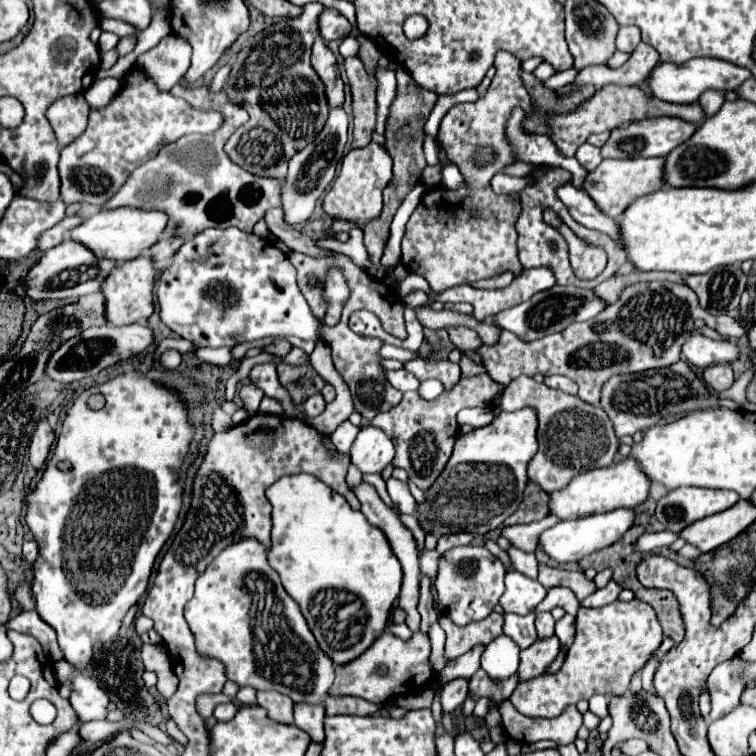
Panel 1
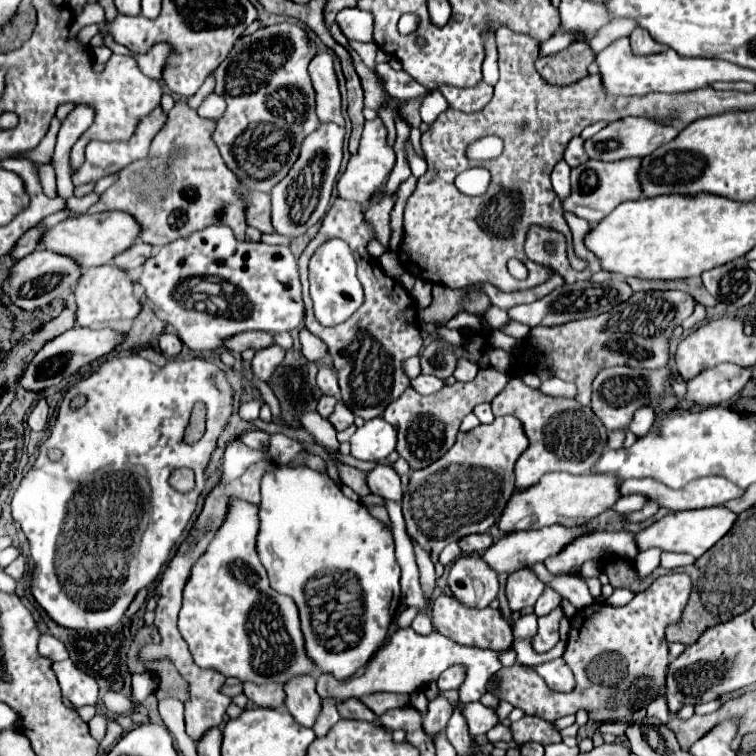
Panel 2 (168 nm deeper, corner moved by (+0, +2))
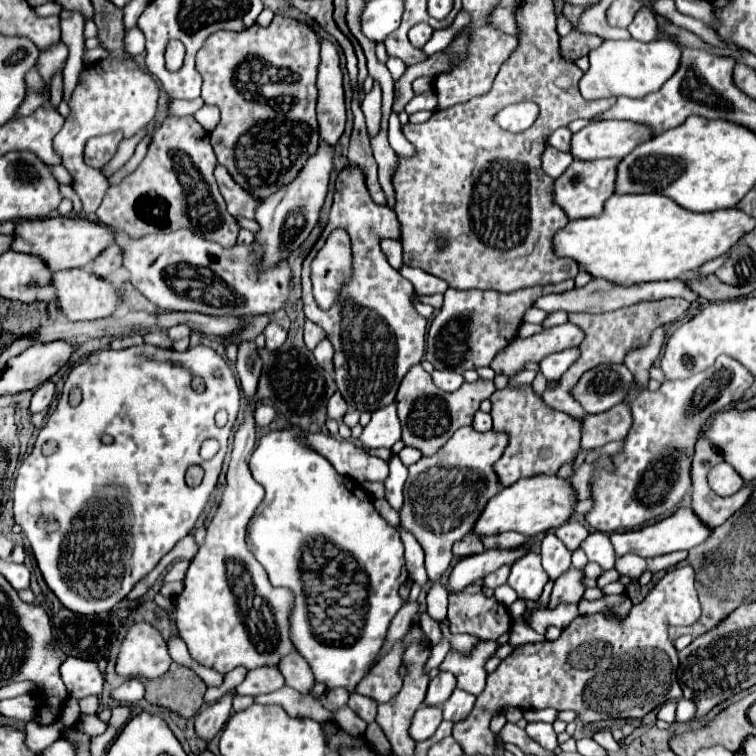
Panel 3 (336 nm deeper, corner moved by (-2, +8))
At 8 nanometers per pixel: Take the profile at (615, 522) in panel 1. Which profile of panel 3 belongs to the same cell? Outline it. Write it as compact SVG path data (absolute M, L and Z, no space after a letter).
M525 542L517 548L509 548L509 550L485 550L481 554L473 554L467 558L461 558L447 582L449 590L463 590L465 586L481 580L483 576L495 572L501 566L511 566L513 562L517 562L521 556L525 556L531 550L531 544Z

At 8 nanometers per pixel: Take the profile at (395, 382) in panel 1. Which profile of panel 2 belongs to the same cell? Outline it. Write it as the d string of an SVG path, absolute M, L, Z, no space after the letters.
M421 374L421 376L417 376L417 378L411 380L411 386L413 386L419 394L435 394L435 392L439 392L439 390L445 386L445 380L435 378L435 376L425 376L425 374Z

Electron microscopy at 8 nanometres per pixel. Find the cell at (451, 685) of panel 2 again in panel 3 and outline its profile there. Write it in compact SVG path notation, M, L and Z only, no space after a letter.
M439 672L437 678L433 678L429 682L429 690L427 690L427 698L425 704L427 706L441 706L449 700L451 692L455 690L455 676L451 676L451 672Z

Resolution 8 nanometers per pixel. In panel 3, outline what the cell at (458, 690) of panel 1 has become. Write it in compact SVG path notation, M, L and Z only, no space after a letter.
M421 706L413 716L411 738L415 742L431 738L433 732L439 728L441 720L443 720L443 710L439 706Z

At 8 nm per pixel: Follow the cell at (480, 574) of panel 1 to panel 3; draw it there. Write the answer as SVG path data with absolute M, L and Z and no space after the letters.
M501 566L497 572L487 574L487 576L483 578L483 586L485 586L485 588L497 588L497 586L505 584L507 578L509 578L509 566Z

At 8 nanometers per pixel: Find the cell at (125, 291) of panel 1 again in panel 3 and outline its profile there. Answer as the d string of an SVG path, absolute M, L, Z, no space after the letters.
M73 268L73 270L61 270L53 274L53 286L57 288L57 300L59 306L65 310L67 318L77 322L77 320L97 320L97 318L105 318L111 316L117 306L119 306L119 290L107 282L107 280L99 280L99 276L95 276L93 272L87 272L85 268Z

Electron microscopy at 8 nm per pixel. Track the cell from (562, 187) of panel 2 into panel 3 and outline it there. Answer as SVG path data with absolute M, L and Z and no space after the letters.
M547 146L541 160L543 160L543 170L545 170L551 178L559 178L559 176L569 168L569 164L573 162L573 156L571 156L571 154L563 154L563 152L559 152L557 148Z

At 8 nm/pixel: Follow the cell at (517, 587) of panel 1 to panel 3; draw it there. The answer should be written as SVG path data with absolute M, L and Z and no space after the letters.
M537 552L525 554L521 560L517 560L511 566L509 586L523 600L539 600L547 582L549 582L549 576L543 572Z

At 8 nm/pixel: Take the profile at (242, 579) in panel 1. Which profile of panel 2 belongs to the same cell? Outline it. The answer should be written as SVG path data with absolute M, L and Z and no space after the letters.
M229 498L227 514L217 530L213 542L209 544L207 552L193 564L189 582L183 590L183 606L179 612L177 628L187 642L193 662L199 668L211 668L221 672L223 676L235 676L241 682L281 682L285 684L289 678L297 674L313 672L313 664L305 658L305 646L299 628L299 614L297 606L289 596L277 594L269 586L269 578L265 568L261 566L255 550L257 538L257 506L245 502L241 498Z

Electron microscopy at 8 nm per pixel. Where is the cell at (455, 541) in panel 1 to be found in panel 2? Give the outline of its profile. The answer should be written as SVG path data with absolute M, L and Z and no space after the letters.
M485 532L485 534L471 534L469 538L463 538L463 540L459 542L459 546L461 546L461 550L463 550L465 554L481 554L481 552L485 552L491 544L493 544L493 536L491 536L489 532Z

